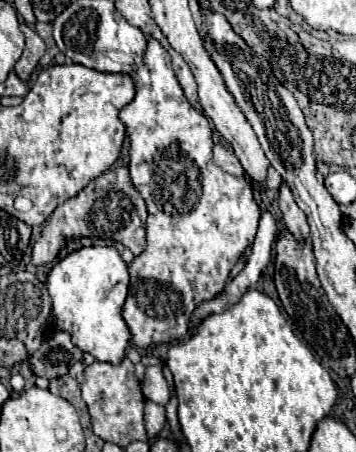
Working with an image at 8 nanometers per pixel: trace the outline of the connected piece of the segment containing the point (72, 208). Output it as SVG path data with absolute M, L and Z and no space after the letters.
M117 167L105 171L101 177L93 179L83 191L75 197L61 203L51 219L47 221L41 239L33 245L33 263L43 265L57 257L59 249L71 237L93 237L93 231L103 231L103 239L113 239L123 243L133 251L133 255L141 255L145 249L145 223L147 209L141 195L135 191L127 167Z

